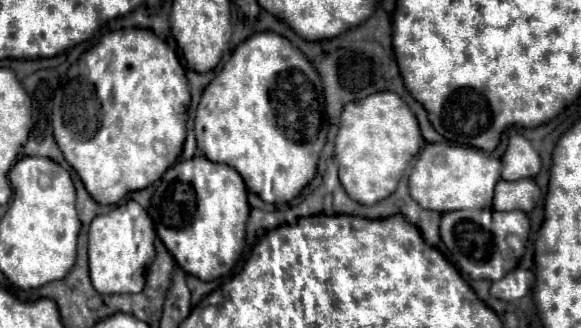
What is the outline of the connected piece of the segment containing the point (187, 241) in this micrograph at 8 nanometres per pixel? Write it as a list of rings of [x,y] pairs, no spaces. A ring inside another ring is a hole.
[[[204,156],[174,164],[154,184],[148,212],[176,262],[200,280],[216,280],[228,274],[242,254],[250,216],[248,192],[242,176],[228,164],[214,164]]]

